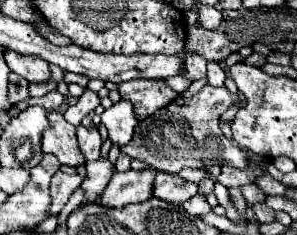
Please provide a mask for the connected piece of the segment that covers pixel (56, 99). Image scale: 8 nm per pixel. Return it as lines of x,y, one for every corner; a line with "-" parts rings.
53,90
53,92
49,92
47,96
43,96
43,98
29,98
29,100
25,100
25,102
21,102
21,104
17,104
17,108
19,110
27,110
29,106
43,106
45,110
57,110
61,104
63,104
63,94
61,92
57,92
57,90

